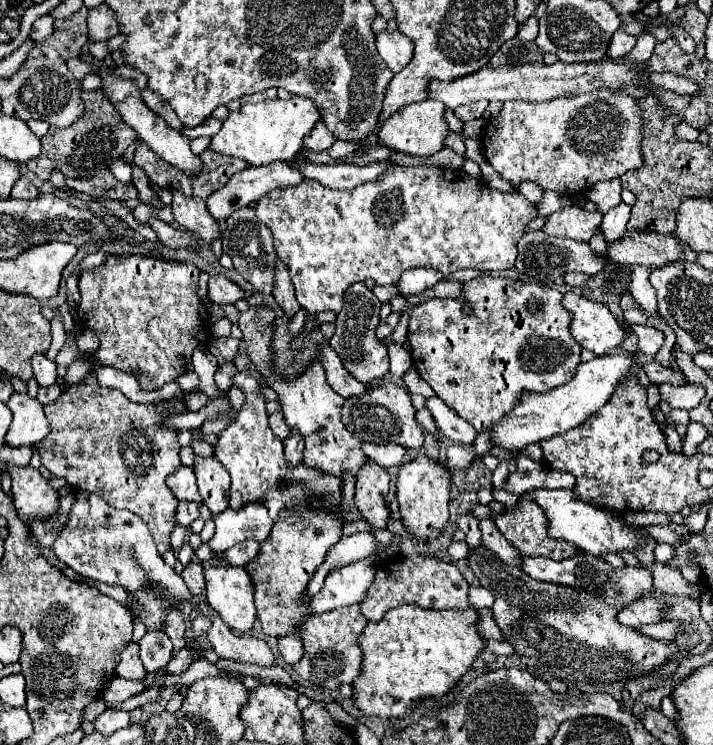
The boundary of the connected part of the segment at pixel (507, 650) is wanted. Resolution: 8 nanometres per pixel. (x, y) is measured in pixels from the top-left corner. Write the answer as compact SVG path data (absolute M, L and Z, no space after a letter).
M484 641L484 649L492 651L494 655L514 655L514 647L510 643L500 641Z

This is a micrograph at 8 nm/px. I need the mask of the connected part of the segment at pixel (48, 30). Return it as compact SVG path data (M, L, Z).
M44 15L40 19L36 19L32 23L32 31L30 31L30 39L34 43L42 43L46 37L50 37L54 31L54 17L52 15Z

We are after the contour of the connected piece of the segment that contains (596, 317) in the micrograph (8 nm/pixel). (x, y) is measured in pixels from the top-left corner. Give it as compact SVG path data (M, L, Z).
M568 291L562 297L562 305L572 315L572 337L594 355L606 355L624 341L626 331L602 303L588 301Z

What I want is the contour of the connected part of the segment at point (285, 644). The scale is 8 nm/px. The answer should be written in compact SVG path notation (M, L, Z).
M280 637L278 639L278 651L282 653L282 657L284 657L284 661L288 663L288 665L294 665L300 657L302 657L302 641L298 639L298 637Z

